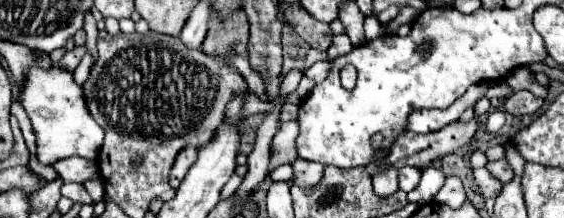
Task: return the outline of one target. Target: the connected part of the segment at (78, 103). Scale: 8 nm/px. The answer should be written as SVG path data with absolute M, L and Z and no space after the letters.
M31 65L19 93L19 103L29 115L33 127L35 143L37 143L35 155L39 163L53 165L73 155L85 159L97 159L103 145L103 129L91 117L83 89L73 79L73 71L61 67L41 69L37 65Z

